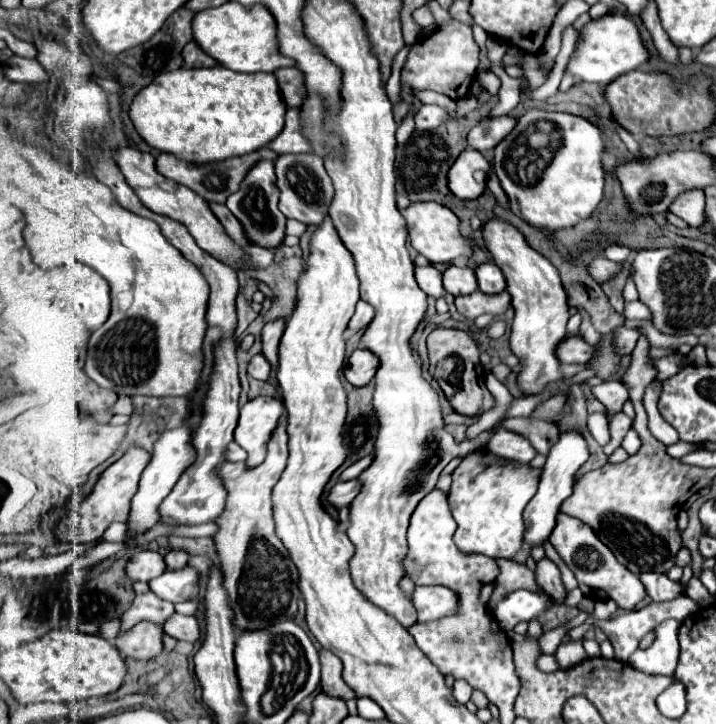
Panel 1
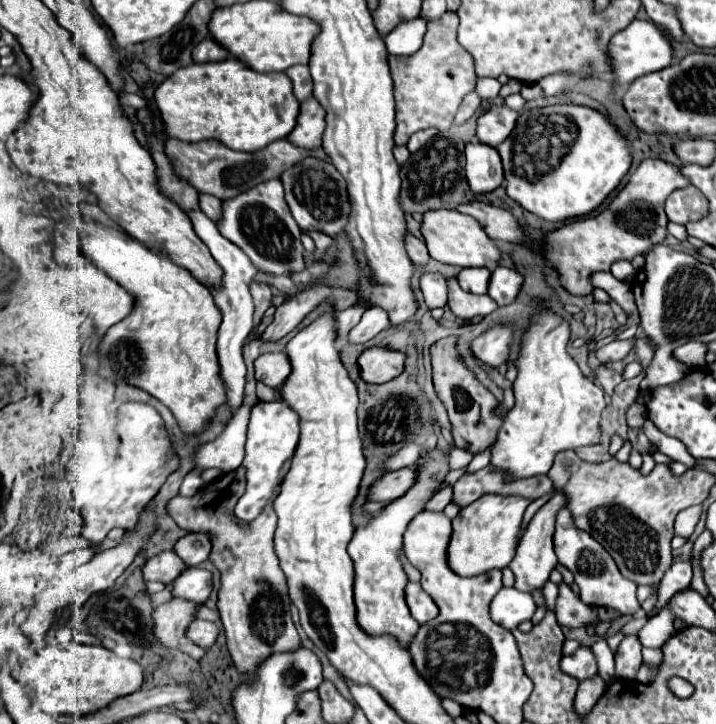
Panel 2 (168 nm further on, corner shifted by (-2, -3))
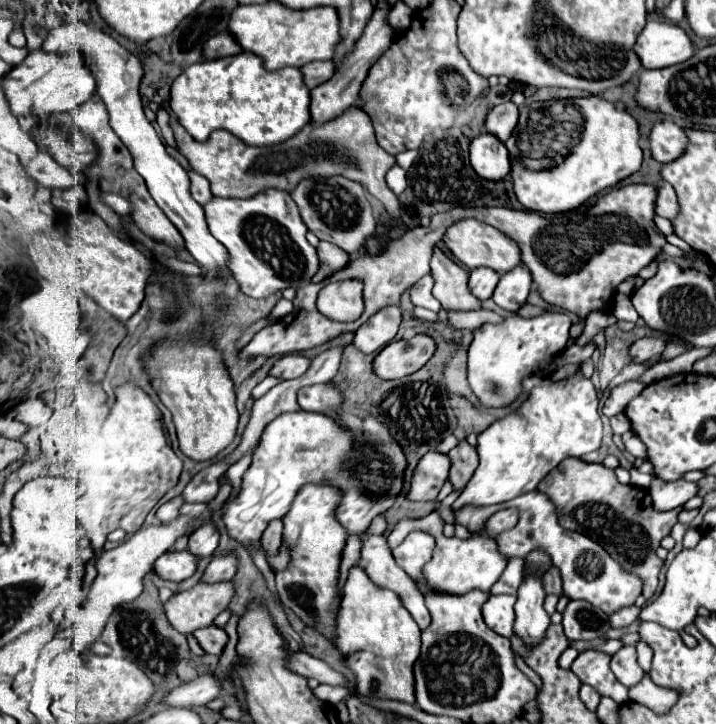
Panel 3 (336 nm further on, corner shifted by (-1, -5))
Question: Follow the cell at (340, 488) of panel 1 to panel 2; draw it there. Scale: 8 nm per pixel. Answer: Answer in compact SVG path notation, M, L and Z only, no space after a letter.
M409 465L409 467L403 467L403 469L397 469L397 471L391 471L391 473L383 475L371 487L369 501L389 503L389 501L395 501L395 499L403 497L413 487L417 475L419 475L419 467L415 467L415 465Z

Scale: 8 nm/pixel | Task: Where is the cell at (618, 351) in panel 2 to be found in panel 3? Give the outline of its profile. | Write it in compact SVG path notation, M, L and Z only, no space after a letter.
M644 337L644 339L638 339L636 343L632 343L628 355L630 355L630 359L632 359L634 363L652 361L652 359L656 359L656 357L664 351L664 345L666 345L664 339Z

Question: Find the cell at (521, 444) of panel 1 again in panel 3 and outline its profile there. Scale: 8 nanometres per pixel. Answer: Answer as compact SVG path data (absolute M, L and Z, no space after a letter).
M578 365L570 367L560 367L552 373L552 379L542 379L526 397L526 401L510 415L504 419L494 421L488 429L484 429L478 435L478 455L480 455L480 465L474 471L472 479L464 487L462 495L454 501L452 511L456 511L462 505L474 503L474 505L492 505L492 503L504 503L510 501L522 493L534 491L538 483L566 457L582 457L584 453L596 451L602 445L602 419L598 413L598 395L588 377L582 375Z

